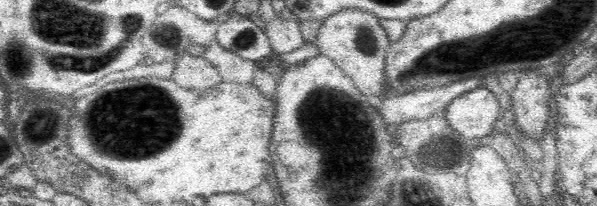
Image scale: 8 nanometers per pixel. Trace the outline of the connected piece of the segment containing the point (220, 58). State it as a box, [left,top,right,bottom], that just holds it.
[202,40,256,84]

